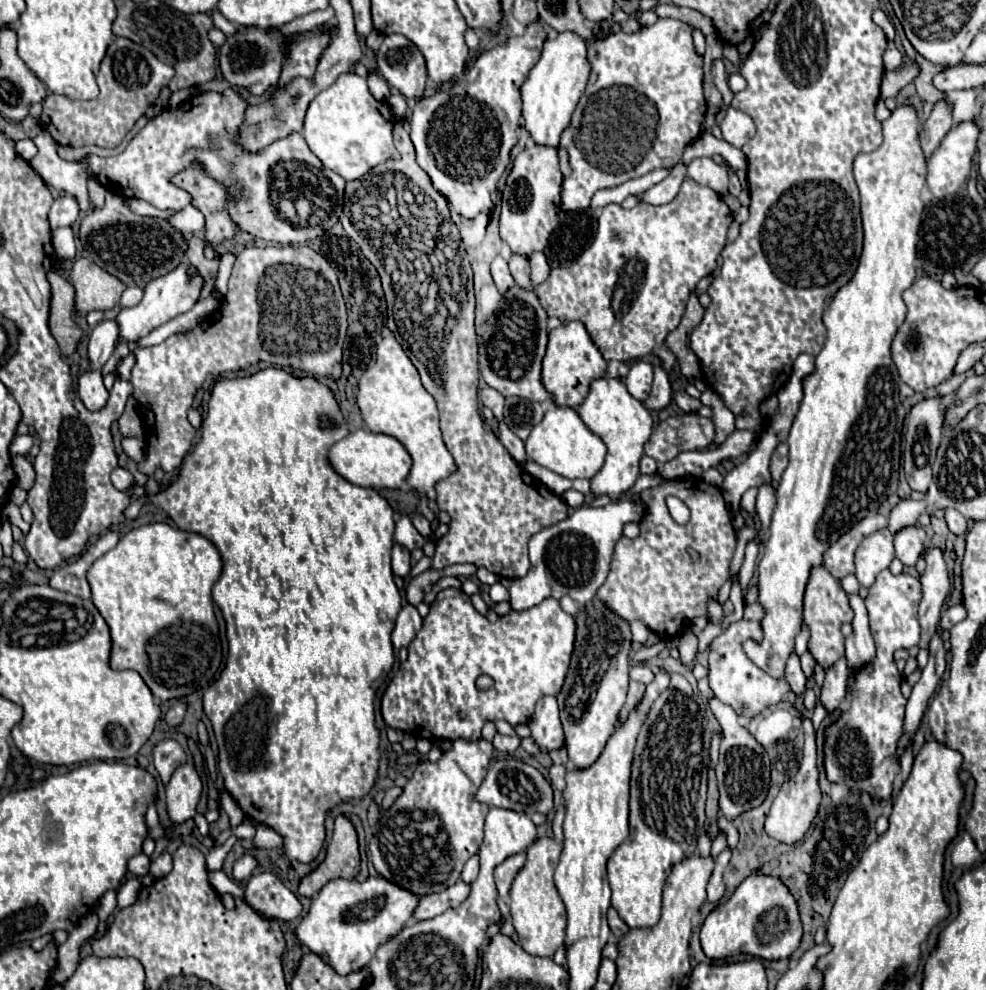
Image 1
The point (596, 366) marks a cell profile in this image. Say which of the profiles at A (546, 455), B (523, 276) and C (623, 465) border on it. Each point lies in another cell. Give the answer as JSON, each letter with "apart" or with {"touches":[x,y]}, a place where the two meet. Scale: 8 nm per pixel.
{"A":{"touches":[564,406]},"B":"apart","C":{"touches":[589,389]}}

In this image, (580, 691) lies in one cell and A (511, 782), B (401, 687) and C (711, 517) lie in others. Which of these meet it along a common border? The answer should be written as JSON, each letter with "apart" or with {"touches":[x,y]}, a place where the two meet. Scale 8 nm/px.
{"A":"apart","B":{"touches":[571,655]},"C":{"touches":[611,609]}}

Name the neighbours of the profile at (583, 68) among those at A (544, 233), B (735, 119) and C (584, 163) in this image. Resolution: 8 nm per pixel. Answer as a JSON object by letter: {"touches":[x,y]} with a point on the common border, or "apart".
{"A":{"touches":[544,144]},"B":"apart","C":{"touches":[581,94]}}

